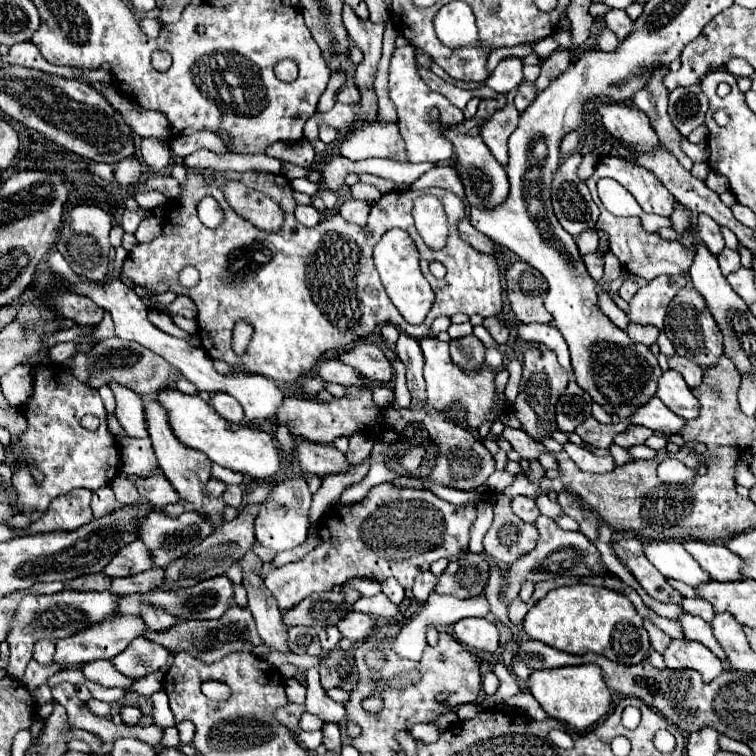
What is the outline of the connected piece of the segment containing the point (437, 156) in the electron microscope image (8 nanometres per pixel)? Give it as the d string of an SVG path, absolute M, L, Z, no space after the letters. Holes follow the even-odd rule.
M403 47L403 49L393 51L391 67L389 67L389 97L397 107L399 131L405 139L405 145L407 145L407 161L409 163L423 163L423 161L435 163L435 161L445 161L445 159L453 157L453 147L441 135L441 129L461 123L463 113L455 105L451 105L447 97L431 91L429 85L423 83L423 79L417 73L415 61L413 61L413 47ZM433 107L437 107L441 113L439 121L433 121L429 117L429 111Z

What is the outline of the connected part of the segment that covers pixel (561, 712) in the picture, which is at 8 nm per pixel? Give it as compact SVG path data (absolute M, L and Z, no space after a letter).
M593 663L559 669L535 669L527 679L527 689L549 717L563 721L577 731L593 727L609 711L611 705L611 693L603 681L601 669Z

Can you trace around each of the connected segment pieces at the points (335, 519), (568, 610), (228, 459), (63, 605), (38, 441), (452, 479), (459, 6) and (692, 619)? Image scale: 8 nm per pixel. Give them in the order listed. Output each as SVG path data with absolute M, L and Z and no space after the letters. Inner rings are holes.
M381 483L373 487L367 497L359 503L353 505L341 505L335 503L327 509L327 513L319 521L319 545L307 557L287 563L279 569L273 569L265 577L265 587L275 595L279 601L279 609L287 611L299 601L303 601L311 593L321 593L321 591L331 591L335 587L341 587L345 581L353 577L365 577L373 581L385 581L389 577L395 577L403 589L411 589L413 581L419 573L429 571L433 561L439 561L441 557L453 557L469 547L469 529L475 521L475 505L465 503L465 505L451 505L431 491L423 489L413 489L413 487L397 487L393 483Z
M583 583L553 589L539 603L535 603L523 621L523 631L531 639L547 643L555 649L573 655L593 651L623 665L641 663L651 649L643 619L625 595Z
M163 389L157 399L167 411L167 419L175 437L183 445L203 451L213 463L239 473L249 473L253 479L267 479L285 469L285 459L281 457L279 449L275 447L275 439L269 433L243 423L231 425L229 421L223 421L219 413L215 413L215 409L211 409L211 405L205 403L199 395L185 395L177 389Z
M65 589L61 593L55 595L25 595L23 601L19 603L15 617L11 621L11 629L7 633L7 643L11 649L11 661L7 667L7 675L21 681L27 661L31 659L33 653L33 645L39 639L63 639L69 637L93 623L99 623L107 617L113 617L117 609L117 597L111 595L109 591L97 593L97 591L73 591L73 589Z
M49 365L35 367L35 385L33 395L25 405L25 417L27 417L27 431L21 437L21 443L25 451L21 451L17 445L13 445L13 453L19 459L31 459L37 461L37 467L43 471L45 479L43 483L37 483L29 475L29 465L21 465L13 473L13 485L19 493L19 511L21 513L33 513L41 511L45 513L51 499L57 495L65 495L71 489L87 487L91 491L97 491L99 487L107 485L119 467L119 451L115 447L115 437L107 431L107 411L103 407L103 401L95 389L87 389L83 383L79 383L67 369L65 377L59 377L63 373L61 369L53 369ZM93 413L101 419L101 425L97 431L87 431L79 425L81 417Z
M389 405L385 415L387 415L387 427L389 429L399 433L401 429L405 429L405 425L419 423L421 427L425 427L425 431L429 433L431 441L439 445L437 467L433 469L433 475L429 477L431 481L439 481L443 485L469 491L469 489L475 489L481 483L485 483L487 477L495 471L495 461L493 461L491 453L483 447L483 443L477 437L473 437L467 429L447 421L441 413L435 413L431 409L431 405L423 405L423 409L401 409L397 405Z
M463 1L445 3L437 11L435 33L451 49L480 44L473 11Z
M683 613L681 619L679 619L679 623L681 623L681 627L683 627L683 635L685 635L687 639L703 643L703 645L705 645L711 653L715 653L723 663L727 661L727 657L725 657L721 645L717 643L717 639L715 639L715 635L713 635L713 631L711 631L711 627L709 627L707 621L703 621L701 617Z

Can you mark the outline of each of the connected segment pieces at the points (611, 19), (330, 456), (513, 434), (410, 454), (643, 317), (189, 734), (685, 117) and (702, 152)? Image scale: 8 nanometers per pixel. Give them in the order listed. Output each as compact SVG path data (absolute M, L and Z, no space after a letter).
M619 9L609 11L605 15L605 23L607 23L607 27L611 27L611 31L617 35L619 41L623 41L623 37L627 37L627 33L631 33L631 29L633 29L629 15Z
M297 439L297 461L303 471L315 473L319 477L347 473L347 469L353 469L353 465L337 447L319 445L305 439Z
M505 427L503 437L513 445L513 449L519 453L523 459L538 459L538 456L547 452L541 443L535 443L527 433L523 433L523 429L511 429Z
M418 445L406 451L405 455L401 457L401 467L407 471L407 473L413 473L419 465L426 453L426 449L422 445Z
M661 275L649 281L629 301L629 307L631 307L629 319L633 323L651 323L657 329L663 329L667 305L683 285L685 285L685 279L681 275Z
M183 721L177 725L179 729L179 739L181 739L181 745L187 745L193 741L193 735L195 735L195 727L191 721Z
M699 85L677 87L675 91L669 93L667 113L683 137L687 137L699 125L703 125L707 109L709 109L709 99Z
M681 139L681 149L687 153L687 157L693 161L693 163L707 163L709 159L709 149L707 149L707 143L689 143L687 139Z

